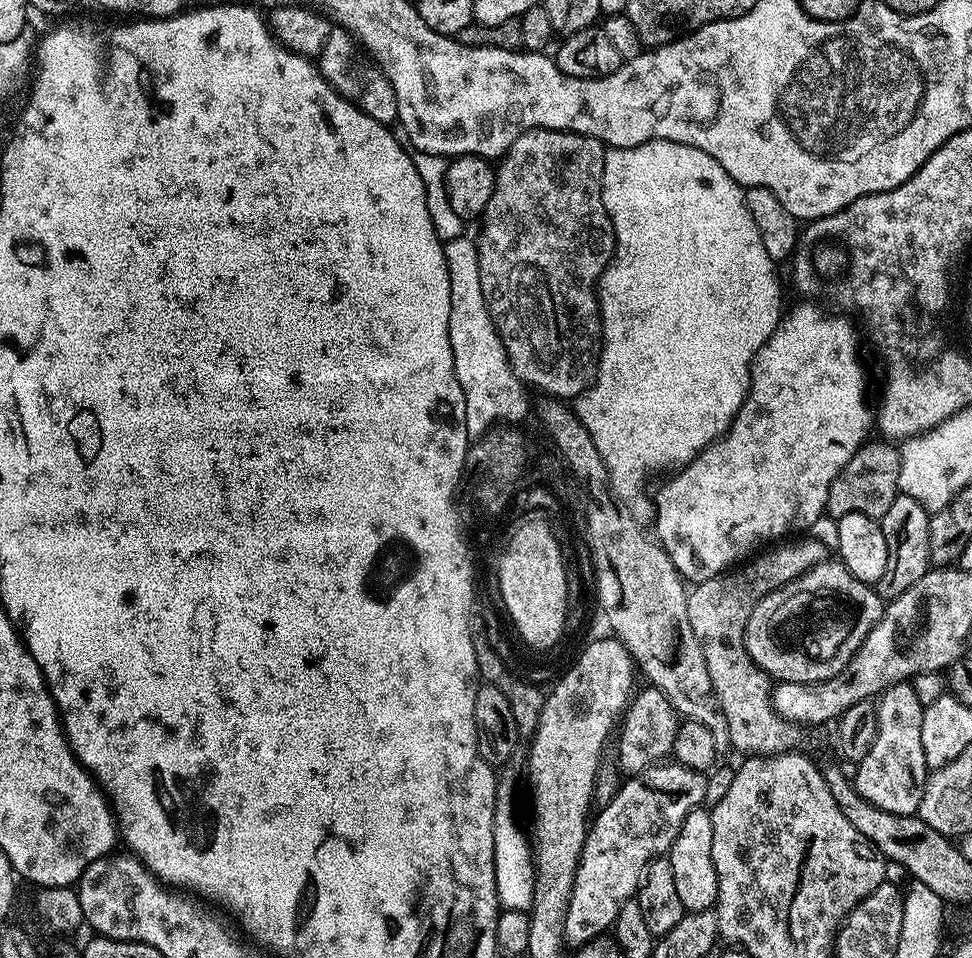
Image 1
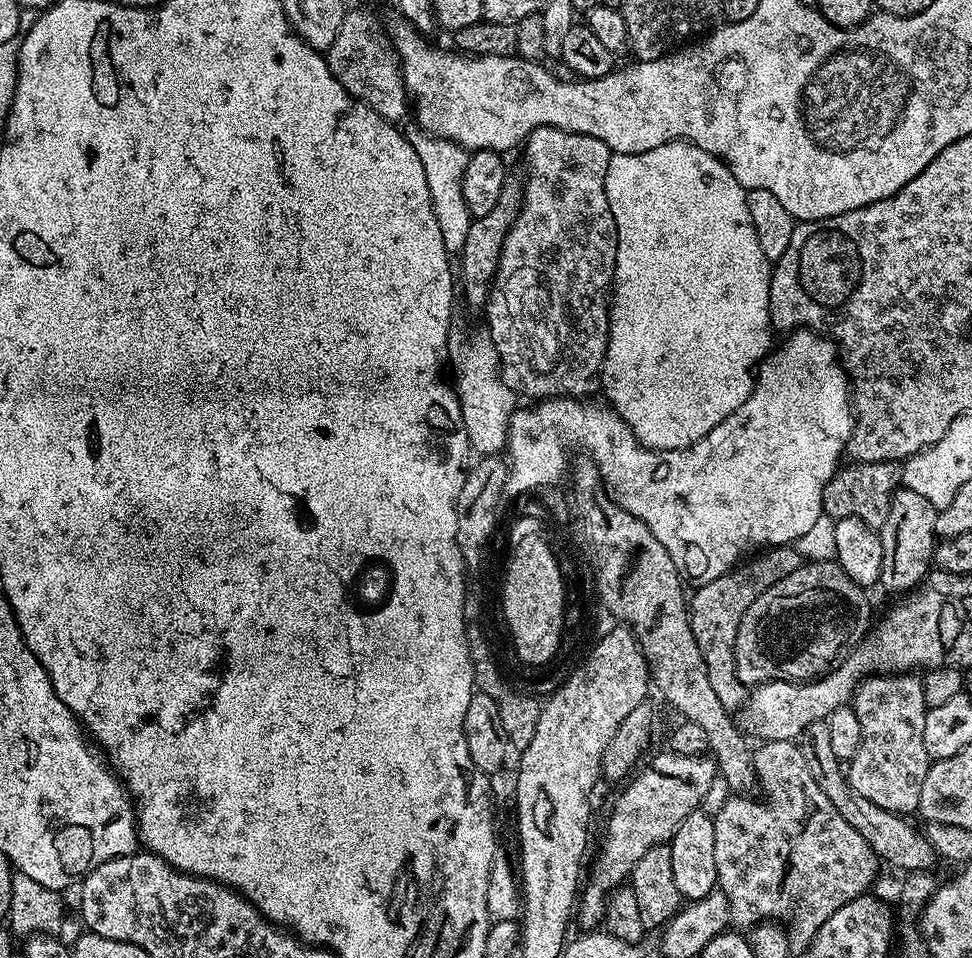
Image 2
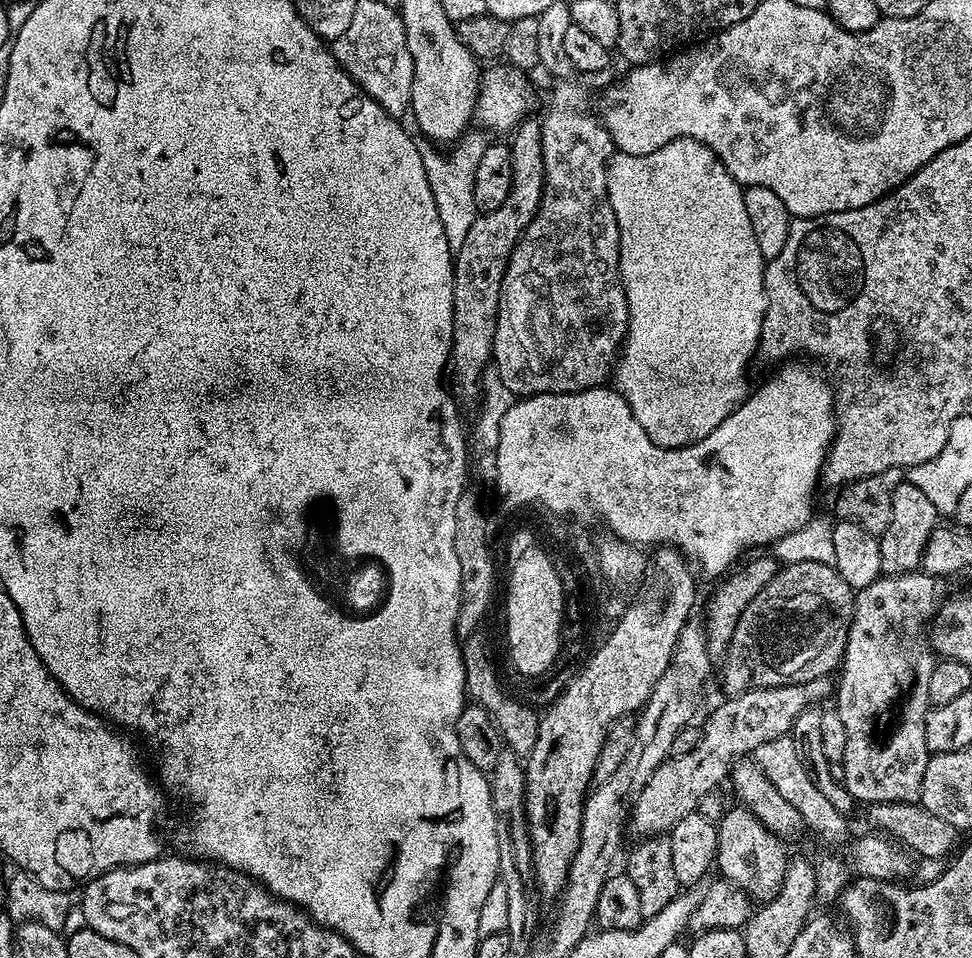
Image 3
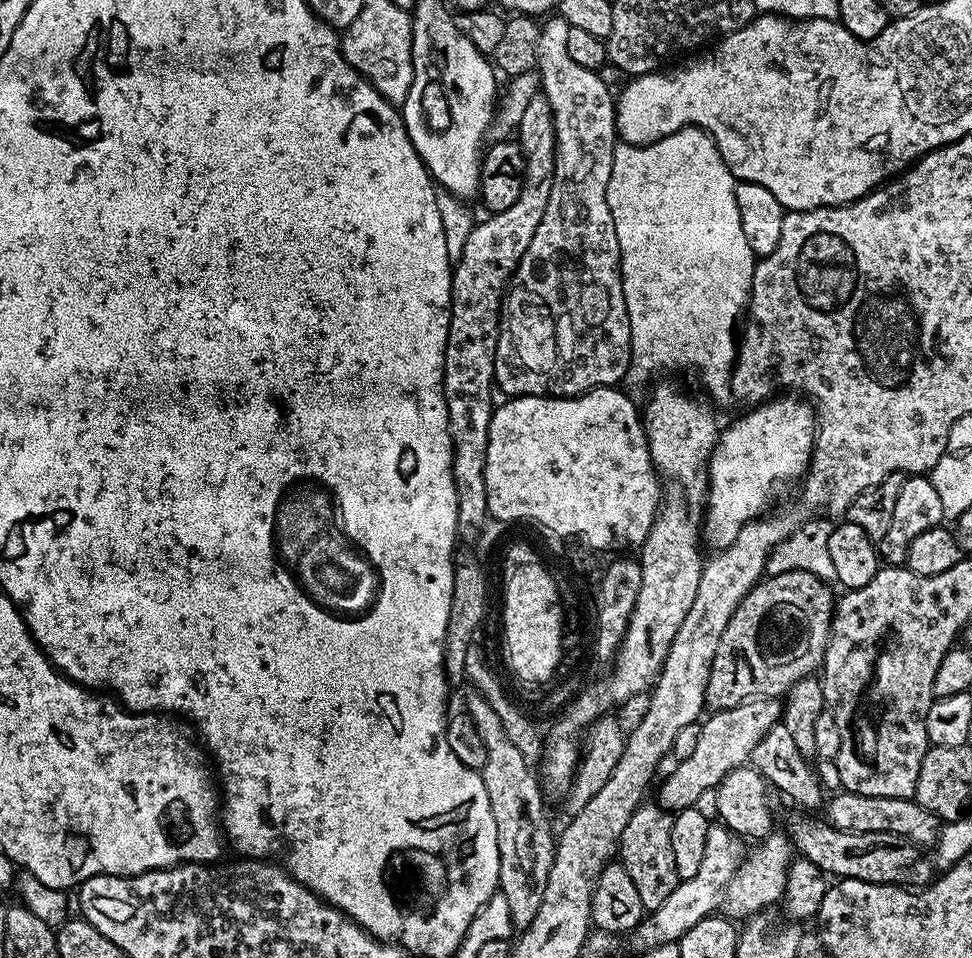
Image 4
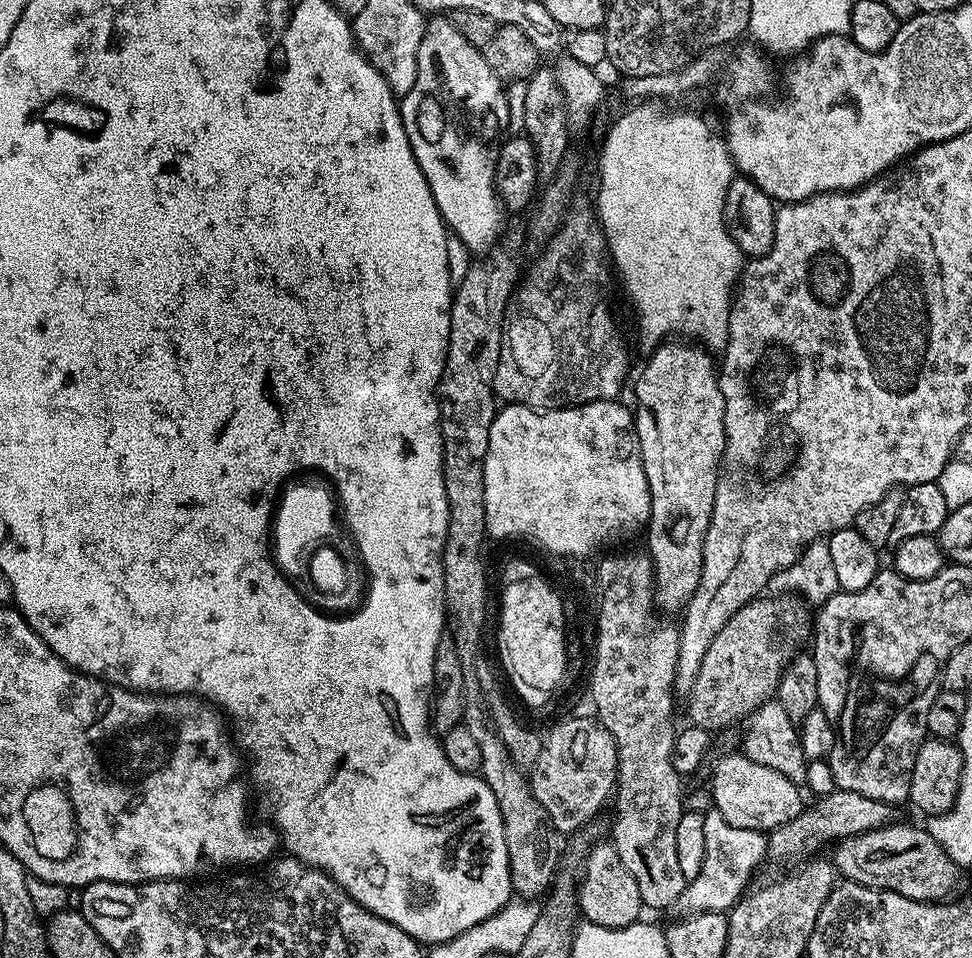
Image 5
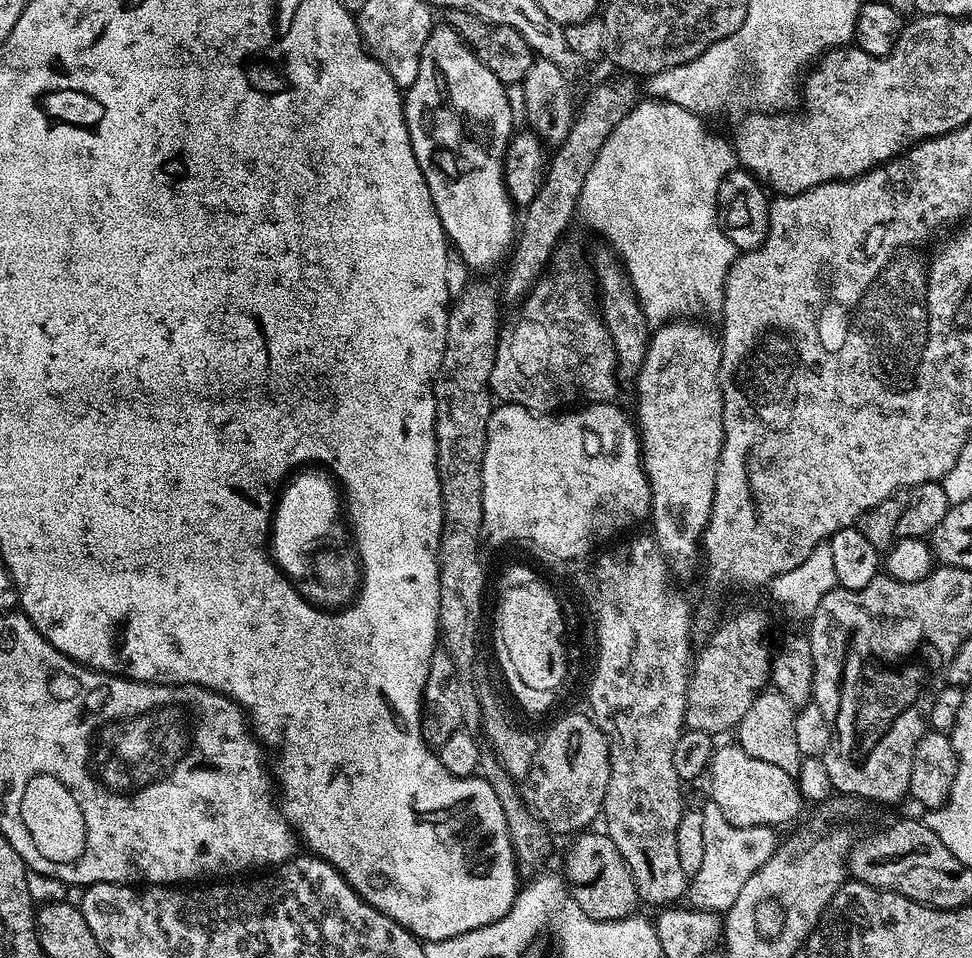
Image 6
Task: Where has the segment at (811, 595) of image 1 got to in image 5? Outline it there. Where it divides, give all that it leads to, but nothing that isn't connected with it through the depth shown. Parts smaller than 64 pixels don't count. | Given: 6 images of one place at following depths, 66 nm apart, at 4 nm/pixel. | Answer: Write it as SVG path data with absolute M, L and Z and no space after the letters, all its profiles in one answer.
M764 594L739 608L718 630L714 642L710 642L710 650L706 650L706 658L702 658L702 666L696 675L688 699L688 716L697 728L724 728L727 724L738 719L739 716L747 717L756 711L761 704L771 701L776 694L776 687L780 685L782 674L788 665L796 659L800 648L810 640L810 612L804 609L803 599L795 600L792 594Z

